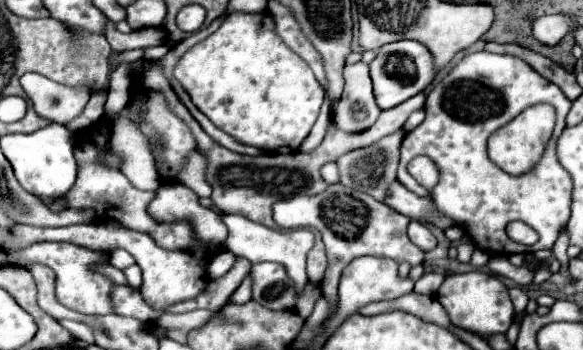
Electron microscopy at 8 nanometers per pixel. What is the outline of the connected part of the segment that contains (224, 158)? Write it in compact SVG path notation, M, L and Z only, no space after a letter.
M159 65L153 66L142 76L142 83L147 90L158 90L166 94L166 100L172 108L172 112L176 112L176 116L180 116L192 130L196 142L198 142L198 150L208 158L208 172L206 178L212 186L212 200L216 202L218 210L226 212L226 214L242 214L246 218L250 218L252 222L264 224L268 228L276 228L276 222L272 218L272 204L282 200L282 198L290 198L290 196L314 196L320 194L328 188L328 184L322 180L320 176L320 168L326 162L334 162L338 156L352 152L356 148L364 148L370 146L374 142L378 142L382 136L388 136L392 132L396 132L398 128L404 126L404 122L408 120L408 116L414 110L424 108L424 94L416 94L414 98L402 102L396 108L384 110L380 114L380 118L376 120L374 126L370 126L366 132L358 132L358 134L350 134L350 132L342 132L340 128L336 128L334 124L330 124L324 142L304 154L304 152L294 152L294 154L260 154L260 156L244 156L238 152L230 152L226 148L222 148L218 142L214 142L204 130L202 126L192 118L192 114L186 110L186 106L180 102L180 98L176 96L176 92L172 90L168 79L163 75Z

